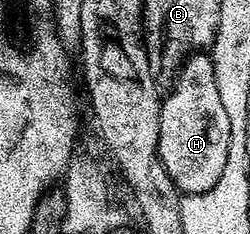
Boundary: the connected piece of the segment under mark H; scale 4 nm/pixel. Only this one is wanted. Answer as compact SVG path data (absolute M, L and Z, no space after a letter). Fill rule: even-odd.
M192 54L179 69L171 93L162 97L159 153L169 178L180 193L192 196L208 192L219 181L229 158L229 114L221 103L224 89L217 82L210 55Z

